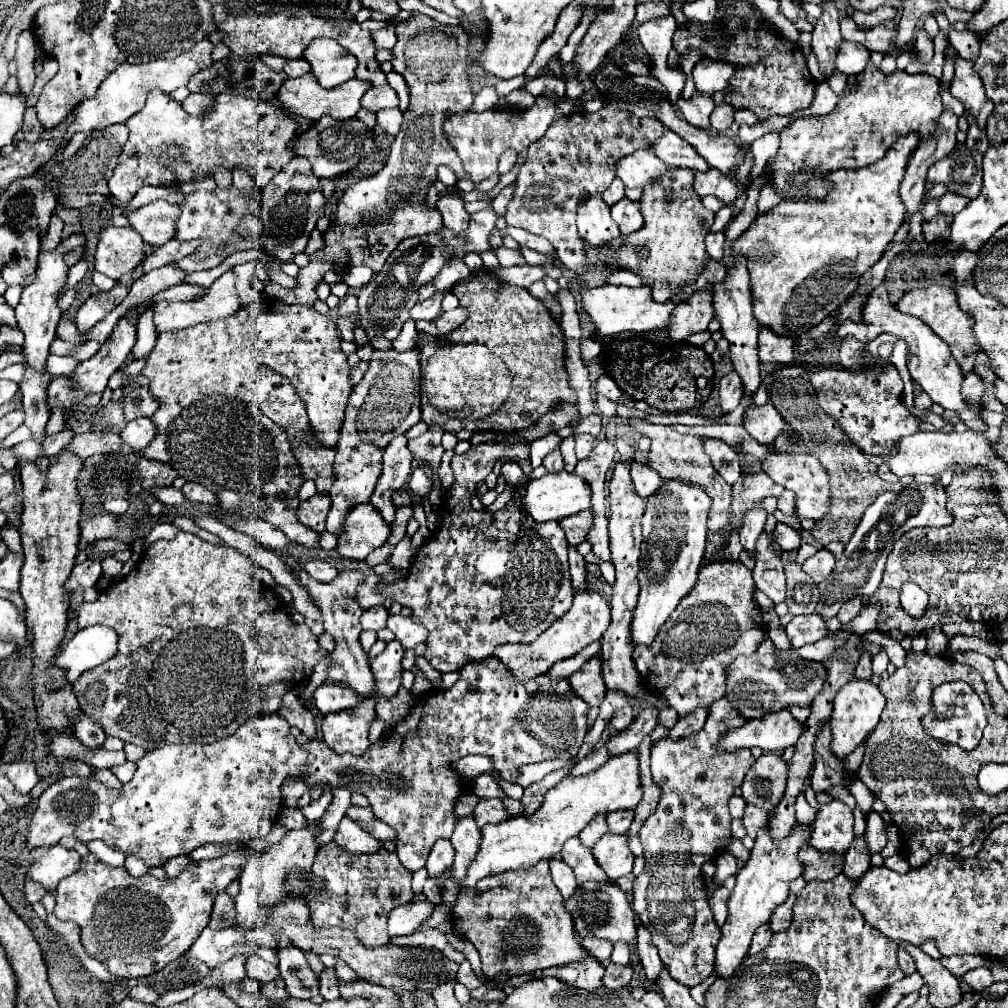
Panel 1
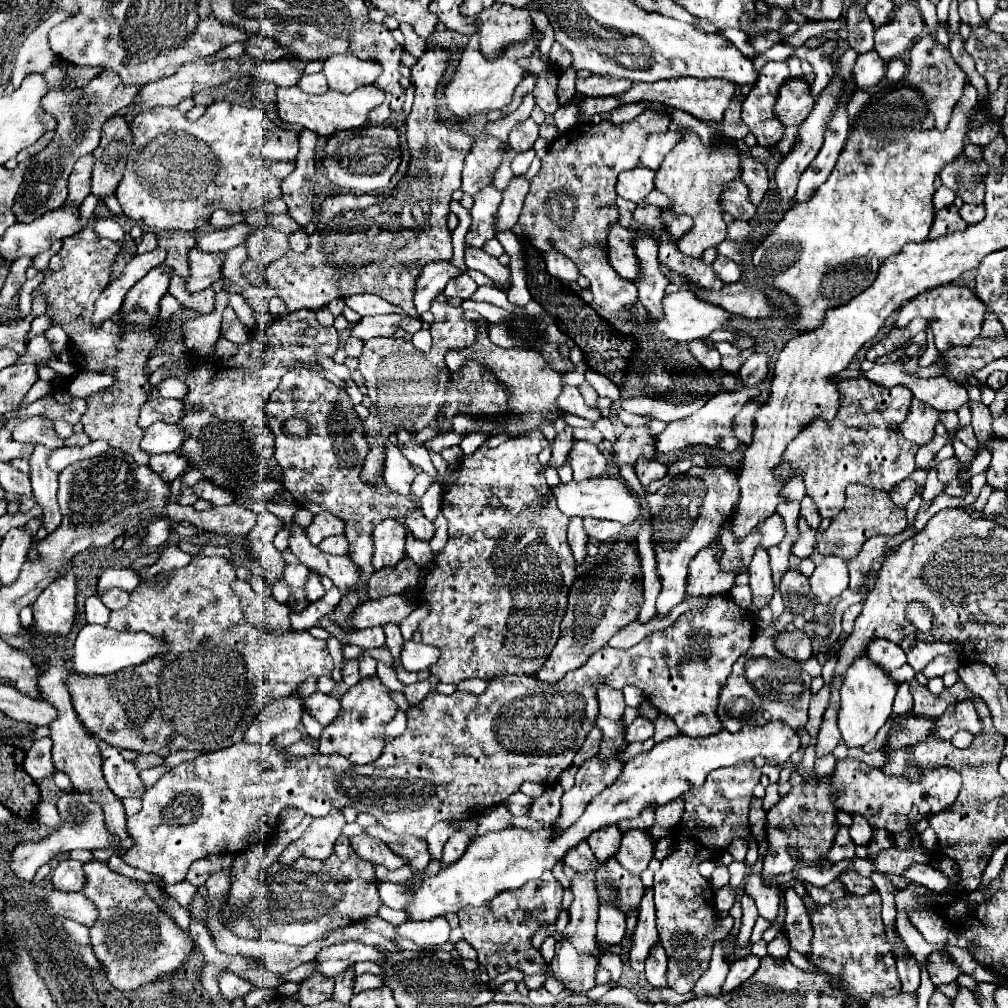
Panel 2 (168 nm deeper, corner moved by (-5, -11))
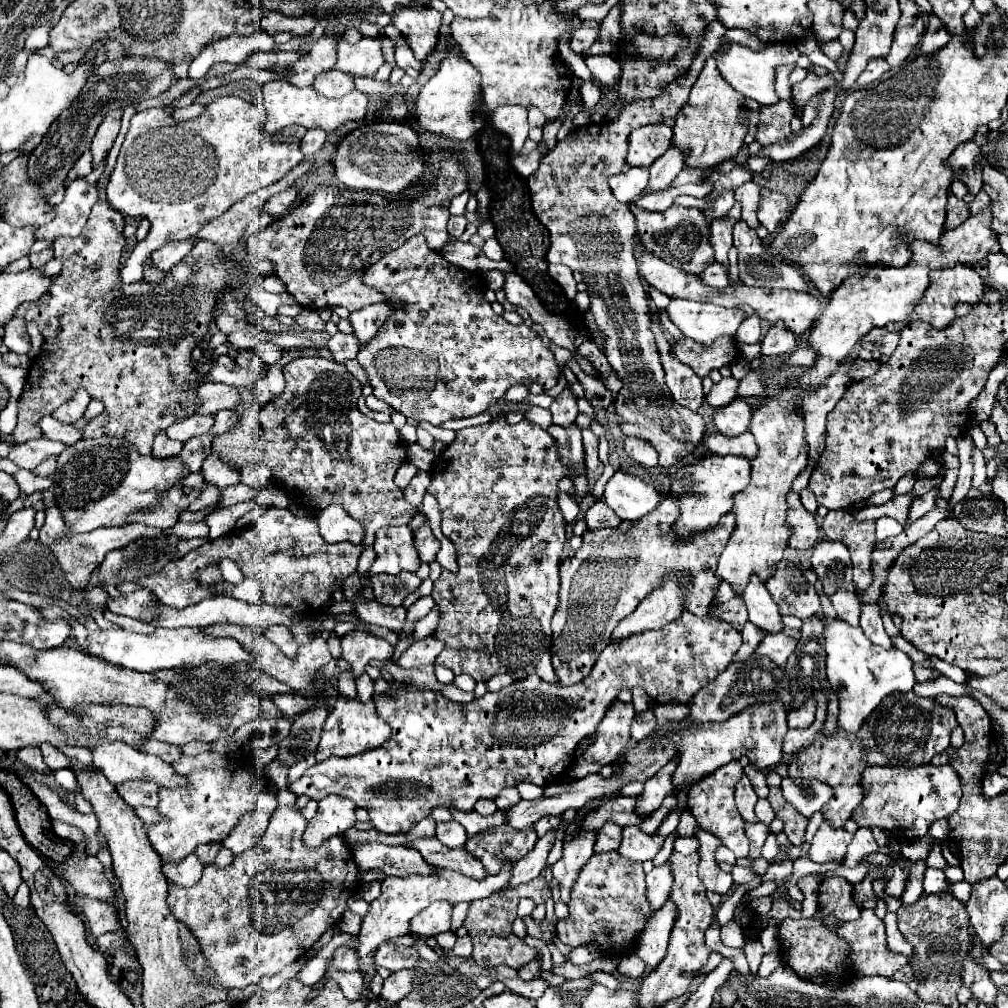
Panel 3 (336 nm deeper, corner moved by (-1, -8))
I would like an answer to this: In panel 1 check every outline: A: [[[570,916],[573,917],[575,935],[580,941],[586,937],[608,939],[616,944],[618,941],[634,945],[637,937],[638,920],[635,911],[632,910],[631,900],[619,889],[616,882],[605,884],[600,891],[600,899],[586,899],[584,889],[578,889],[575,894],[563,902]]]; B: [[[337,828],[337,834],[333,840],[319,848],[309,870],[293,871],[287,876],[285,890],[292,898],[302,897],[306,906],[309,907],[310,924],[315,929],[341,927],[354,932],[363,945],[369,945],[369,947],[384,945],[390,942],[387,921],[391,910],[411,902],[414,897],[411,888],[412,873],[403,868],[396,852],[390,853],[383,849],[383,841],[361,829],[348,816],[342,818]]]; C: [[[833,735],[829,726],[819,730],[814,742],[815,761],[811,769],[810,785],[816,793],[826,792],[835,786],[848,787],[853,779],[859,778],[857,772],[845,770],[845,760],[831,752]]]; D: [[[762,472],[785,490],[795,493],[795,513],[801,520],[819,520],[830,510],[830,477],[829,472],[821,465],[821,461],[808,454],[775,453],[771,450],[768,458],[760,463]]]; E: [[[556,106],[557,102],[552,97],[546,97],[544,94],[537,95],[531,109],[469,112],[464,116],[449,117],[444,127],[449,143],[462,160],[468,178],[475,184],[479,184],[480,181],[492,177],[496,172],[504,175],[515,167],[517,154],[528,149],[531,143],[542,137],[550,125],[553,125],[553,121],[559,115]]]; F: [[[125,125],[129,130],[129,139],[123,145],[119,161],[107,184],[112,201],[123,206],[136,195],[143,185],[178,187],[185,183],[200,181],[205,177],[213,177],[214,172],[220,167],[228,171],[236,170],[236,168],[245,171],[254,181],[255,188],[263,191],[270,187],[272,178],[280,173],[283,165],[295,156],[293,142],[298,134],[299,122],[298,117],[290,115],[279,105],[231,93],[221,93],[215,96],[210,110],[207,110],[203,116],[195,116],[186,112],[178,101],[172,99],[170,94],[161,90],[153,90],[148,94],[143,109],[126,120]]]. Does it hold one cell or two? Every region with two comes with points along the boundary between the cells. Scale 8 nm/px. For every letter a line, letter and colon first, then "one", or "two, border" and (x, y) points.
A: one
B: two, border (332, 840), (335, 840), (350, 852), (368, 853), (382, 848)
C: one
D: one
E: two, border (517, 153), (513, 149), (508, 148), (497, 161), (497, 171)
F: one

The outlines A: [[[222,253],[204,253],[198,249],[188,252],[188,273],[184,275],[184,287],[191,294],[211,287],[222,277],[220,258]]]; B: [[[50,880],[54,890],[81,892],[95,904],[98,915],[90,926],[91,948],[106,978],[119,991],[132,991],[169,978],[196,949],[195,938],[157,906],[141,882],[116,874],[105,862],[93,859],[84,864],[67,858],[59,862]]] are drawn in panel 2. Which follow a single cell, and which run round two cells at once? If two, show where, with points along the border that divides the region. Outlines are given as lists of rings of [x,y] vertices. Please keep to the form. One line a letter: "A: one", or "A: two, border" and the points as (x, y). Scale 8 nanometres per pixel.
A: one
B: two, border (83, 863), (84, 880), (80, 891)

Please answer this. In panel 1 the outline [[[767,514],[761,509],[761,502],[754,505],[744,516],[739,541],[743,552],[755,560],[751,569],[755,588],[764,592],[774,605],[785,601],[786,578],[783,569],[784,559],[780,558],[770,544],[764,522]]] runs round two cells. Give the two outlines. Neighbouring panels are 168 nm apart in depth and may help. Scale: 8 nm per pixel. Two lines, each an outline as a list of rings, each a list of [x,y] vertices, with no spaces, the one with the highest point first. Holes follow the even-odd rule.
[[[761,502],[754,505],[754,508],[747,511],[746,516],[744,516],[739,541],[741,541],[743,552],[750,555],[750,559],[756,560],[755,546],[760,534],[765,532],[766,516],[767,514],[761,509]]]
[[[766,532],[760,534],[755,546],[755,567],[751,569],[755,588],[764,592],[774,605],[785,601],[786,578],[783,569],[784,559],[780,558],[767,537]]]

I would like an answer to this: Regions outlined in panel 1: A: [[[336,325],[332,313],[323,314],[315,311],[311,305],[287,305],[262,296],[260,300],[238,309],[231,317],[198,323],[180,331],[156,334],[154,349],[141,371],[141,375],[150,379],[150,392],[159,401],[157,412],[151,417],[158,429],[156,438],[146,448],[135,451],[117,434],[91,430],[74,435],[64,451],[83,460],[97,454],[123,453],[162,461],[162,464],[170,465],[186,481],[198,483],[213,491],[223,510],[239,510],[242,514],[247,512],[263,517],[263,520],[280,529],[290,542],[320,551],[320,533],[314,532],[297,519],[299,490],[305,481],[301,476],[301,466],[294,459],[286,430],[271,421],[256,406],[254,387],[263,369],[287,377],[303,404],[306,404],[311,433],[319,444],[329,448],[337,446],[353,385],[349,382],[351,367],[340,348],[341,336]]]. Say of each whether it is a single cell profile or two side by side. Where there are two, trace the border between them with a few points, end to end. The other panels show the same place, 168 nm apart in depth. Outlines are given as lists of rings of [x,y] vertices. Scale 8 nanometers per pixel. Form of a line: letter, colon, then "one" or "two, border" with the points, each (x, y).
A: one

